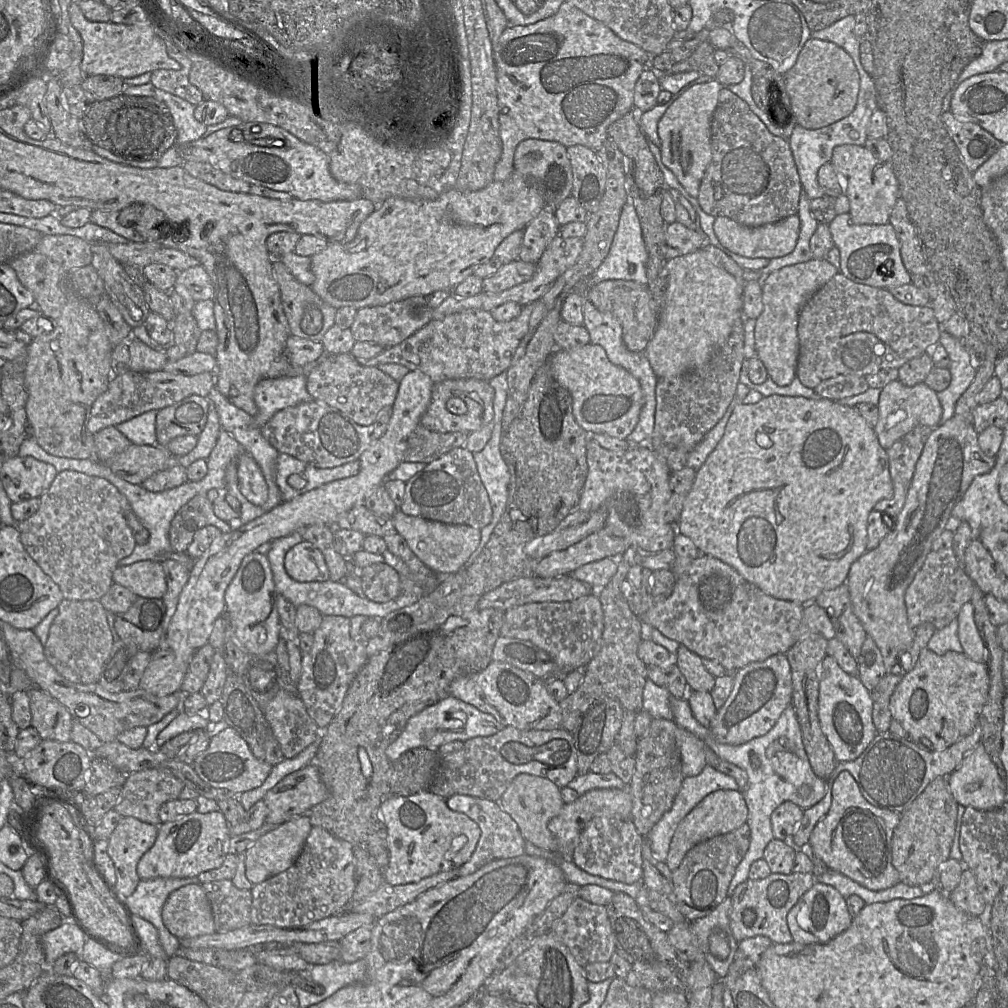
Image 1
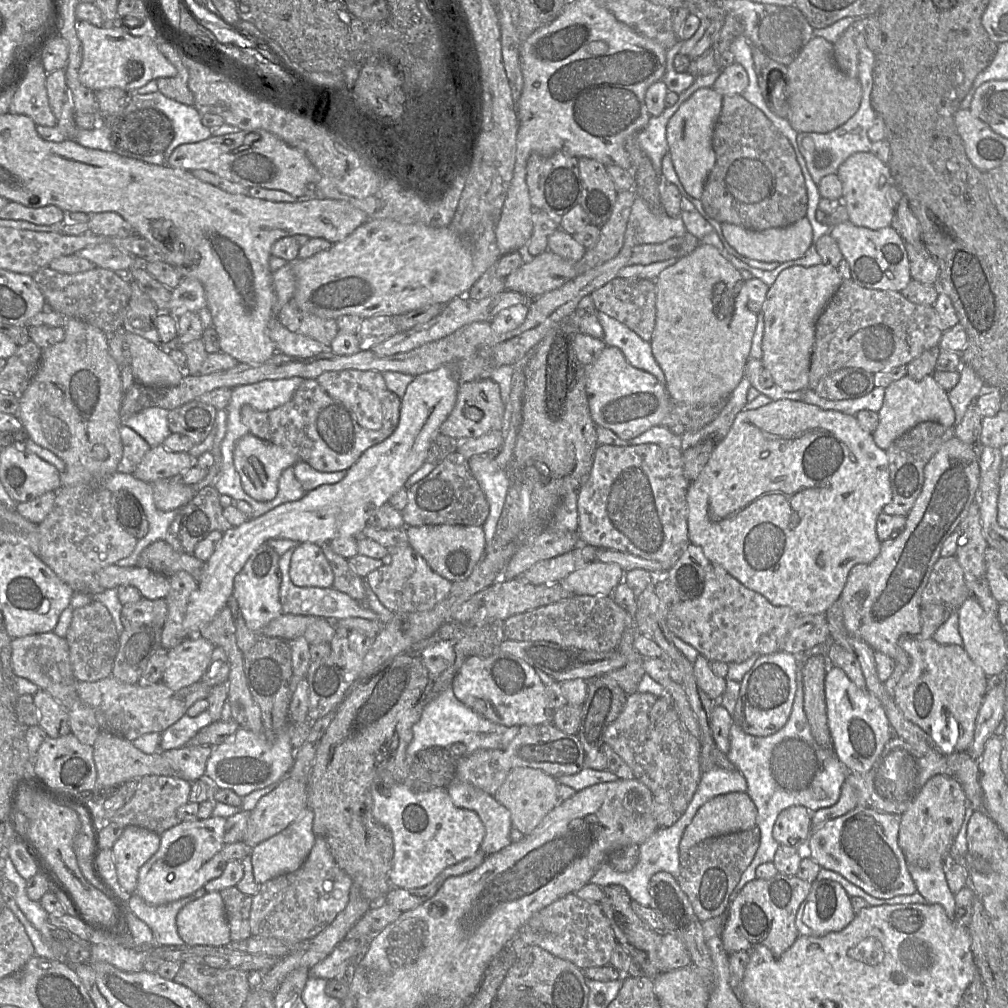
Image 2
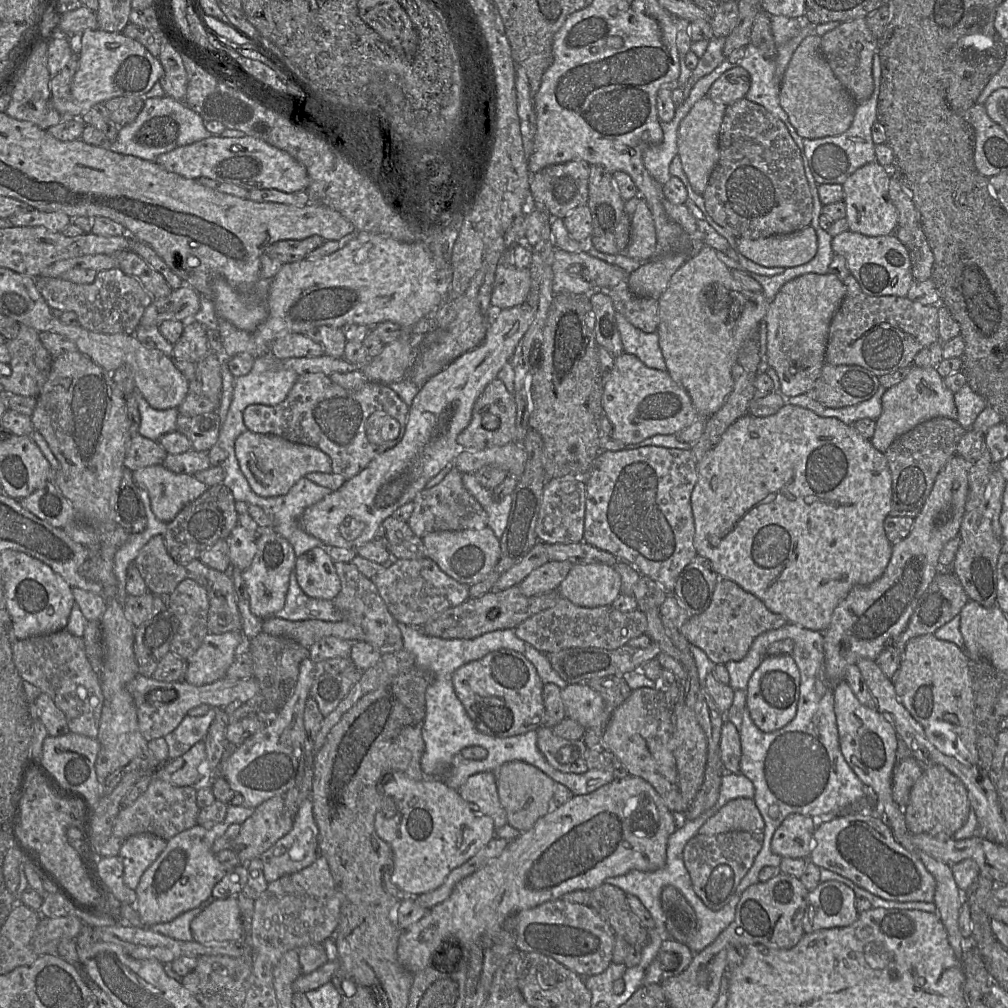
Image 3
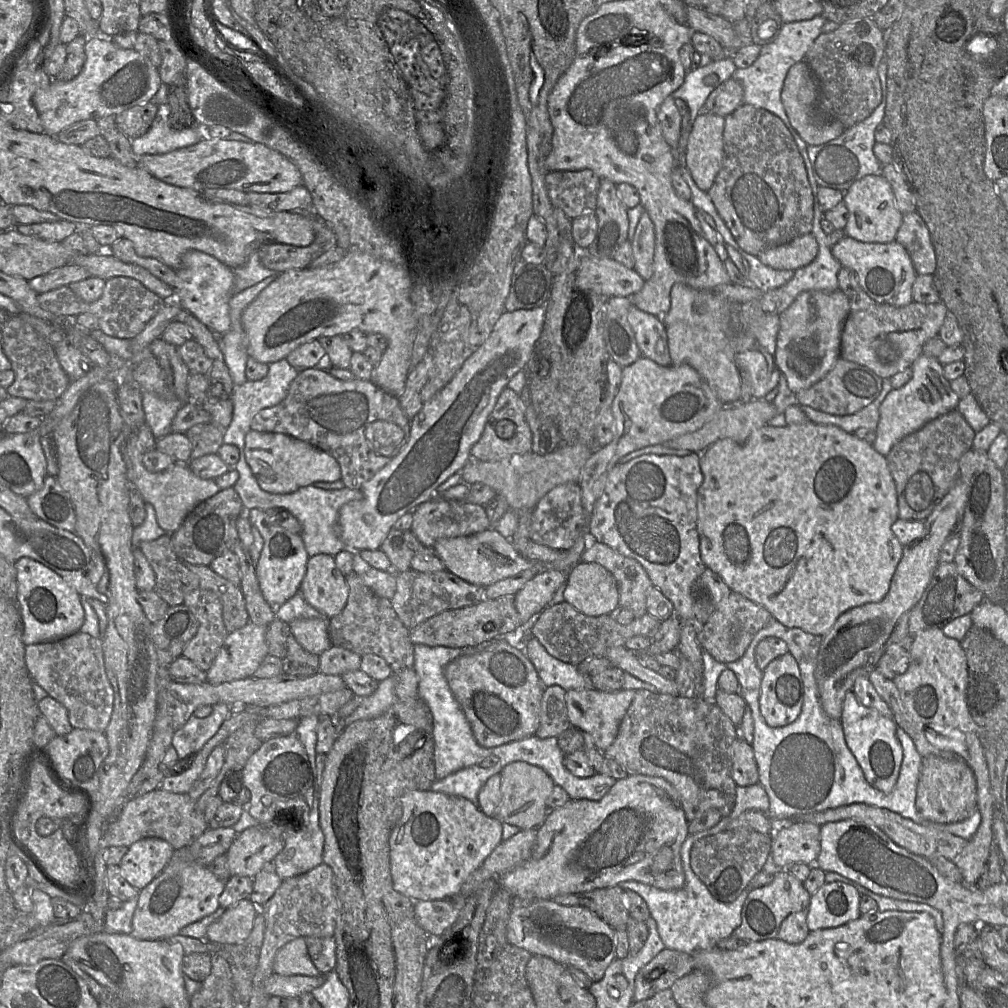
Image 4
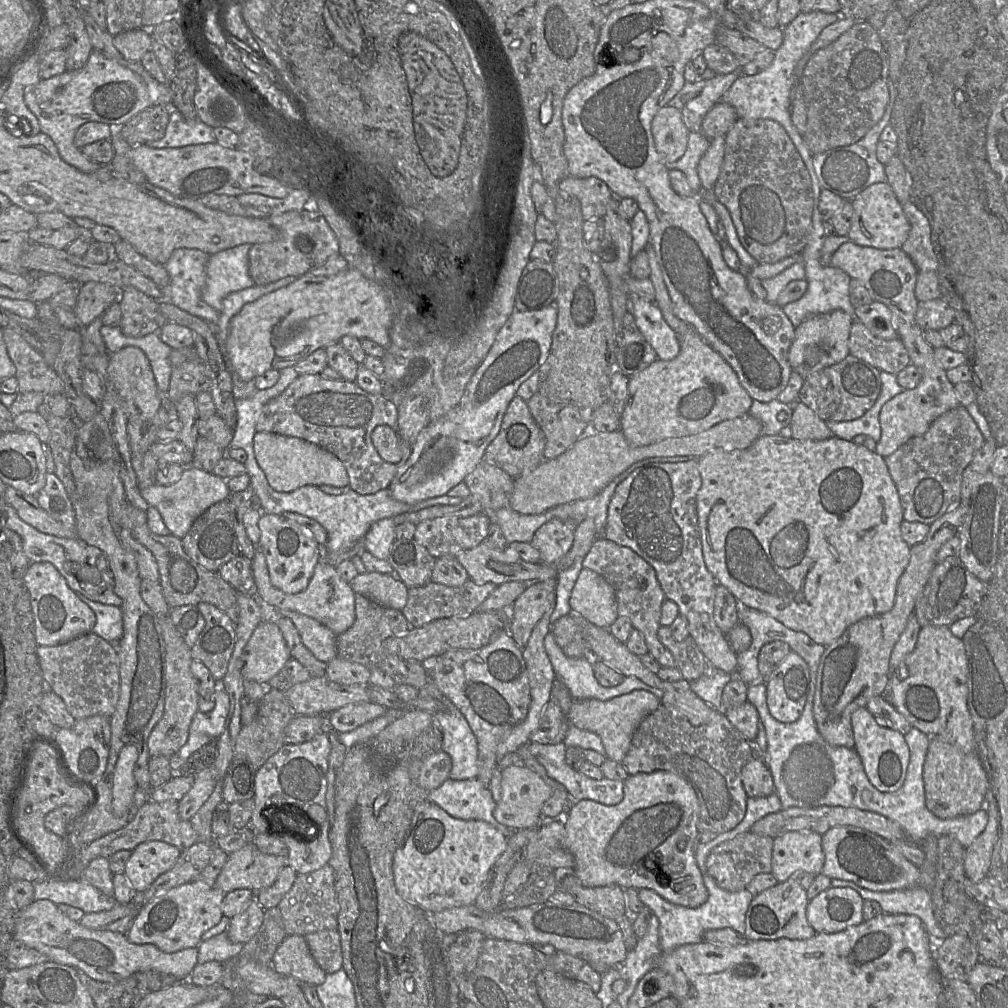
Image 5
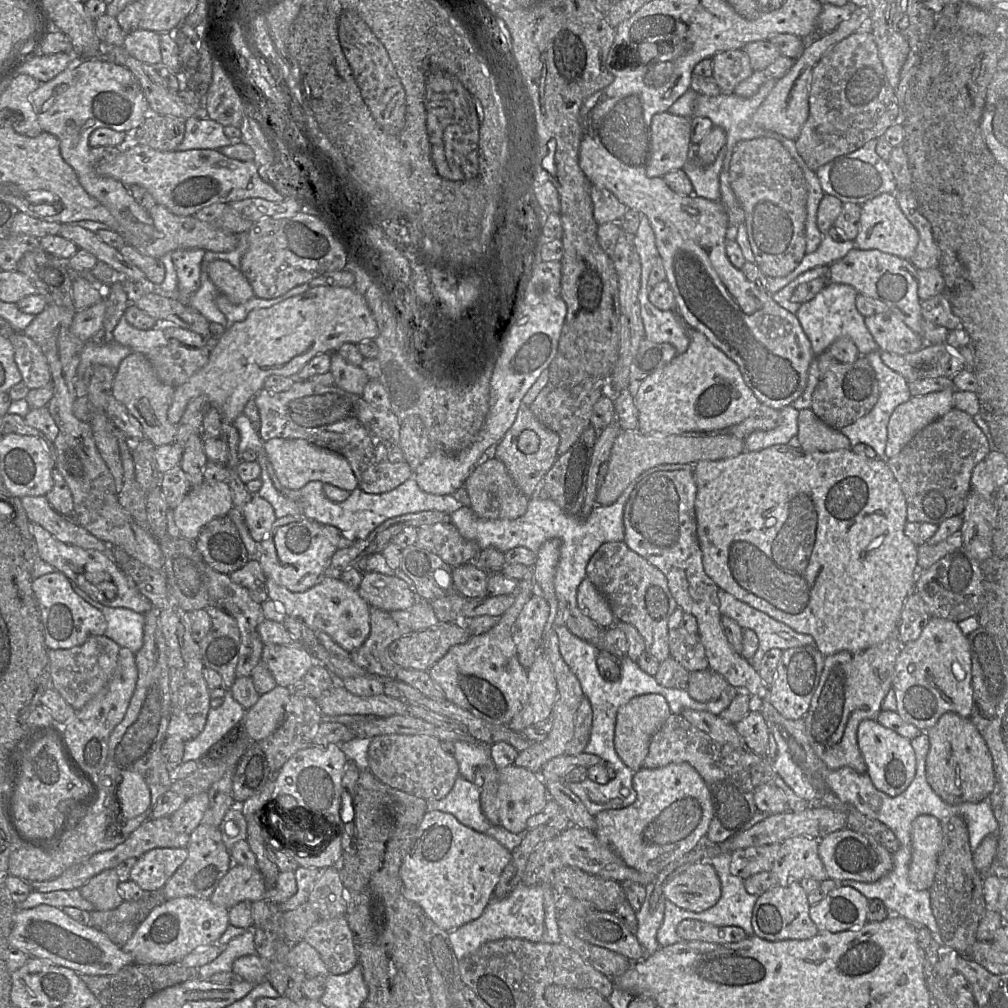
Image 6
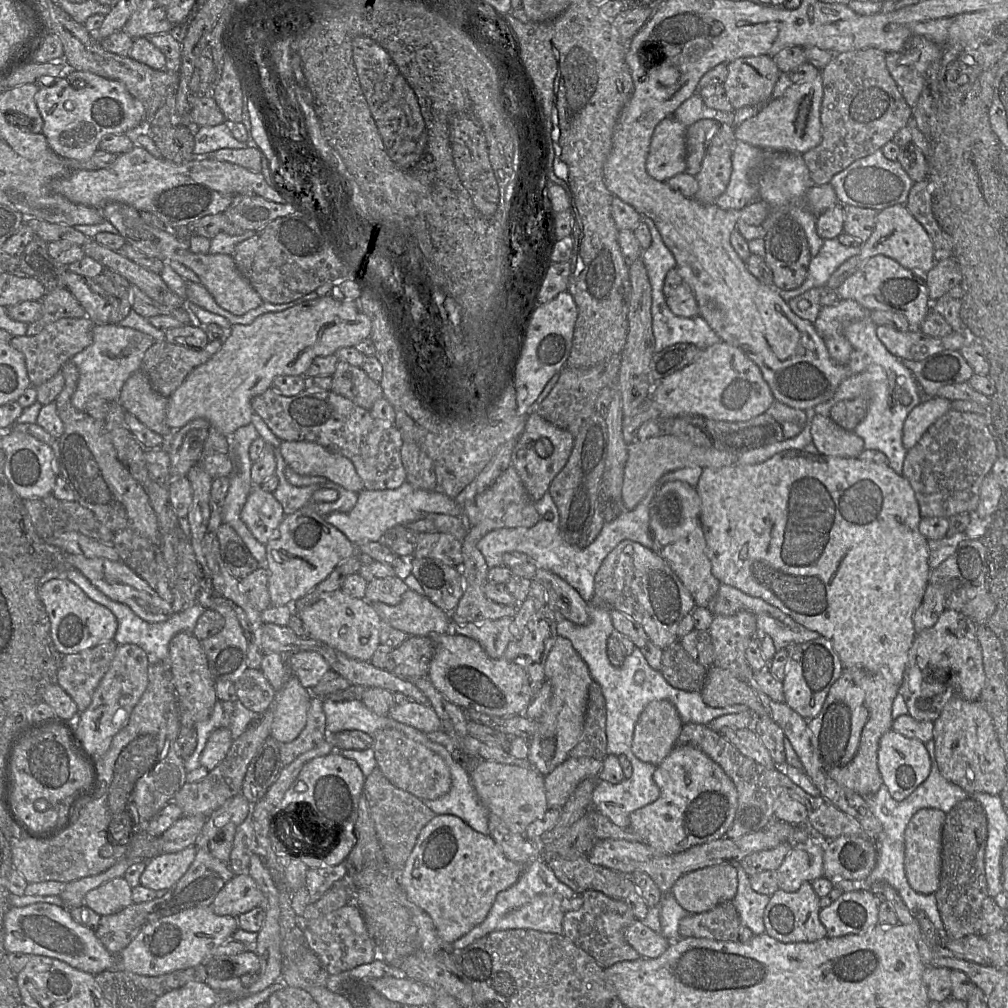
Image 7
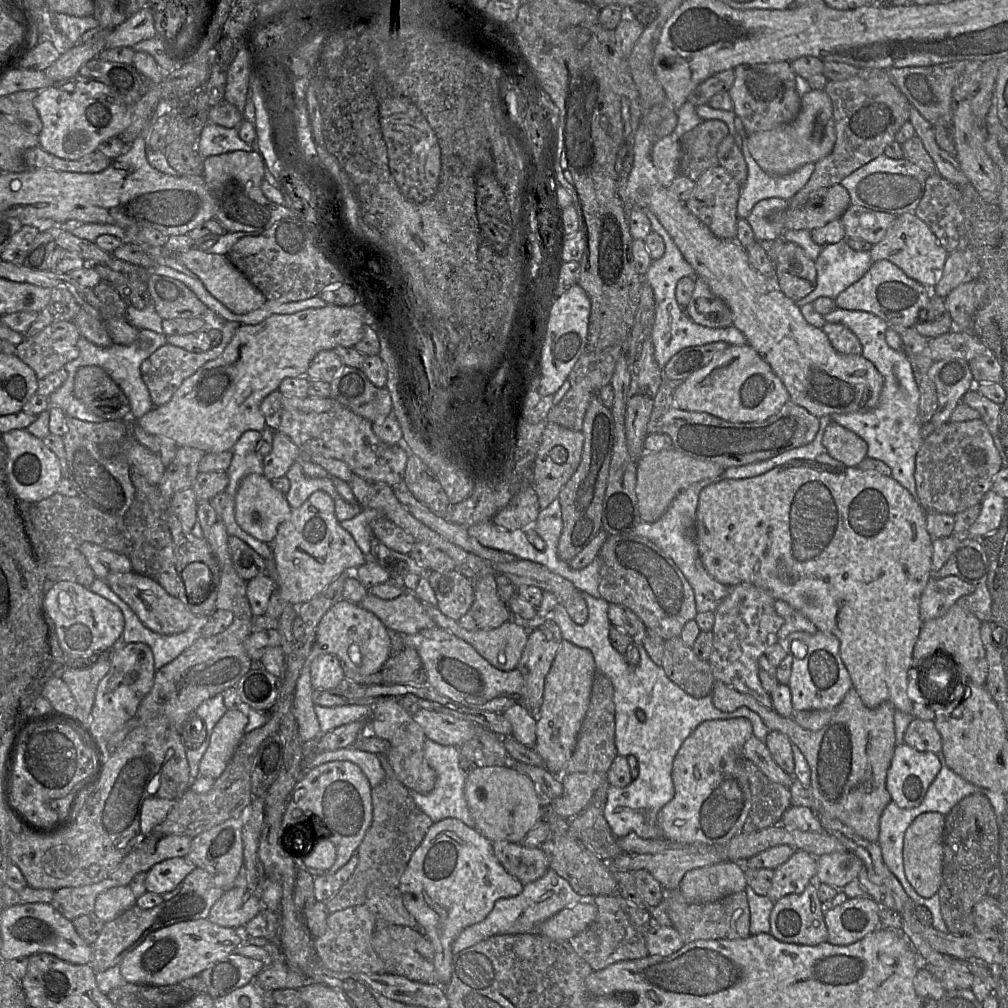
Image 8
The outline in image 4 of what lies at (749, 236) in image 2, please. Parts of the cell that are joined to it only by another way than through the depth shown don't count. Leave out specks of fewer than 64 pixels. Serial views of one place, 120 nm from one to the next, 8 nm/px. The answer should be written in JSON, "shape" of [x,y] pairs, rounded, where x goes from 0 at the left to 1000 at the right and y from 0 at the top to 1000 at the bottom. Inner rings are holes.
{"shape":[[[803,231],[755,250],[751,255],[758,263],[767,267],[789,269],[804,262],[811,251],[812,241],[807,231]]]}

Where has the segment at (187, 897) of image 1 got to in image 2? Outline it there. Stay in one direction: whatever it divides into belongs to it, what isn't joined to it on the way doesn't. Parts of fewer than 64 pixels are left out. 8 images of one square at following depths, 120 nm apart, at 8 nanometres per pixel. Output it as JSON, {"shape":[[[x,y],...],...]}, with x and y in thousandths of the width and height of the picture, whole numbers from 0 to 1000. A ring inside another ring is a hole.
{"shape":[[[205,885],[184,898],[175,910],[175,919],[187,938],[224,938],[229,934],[218,885]]]}

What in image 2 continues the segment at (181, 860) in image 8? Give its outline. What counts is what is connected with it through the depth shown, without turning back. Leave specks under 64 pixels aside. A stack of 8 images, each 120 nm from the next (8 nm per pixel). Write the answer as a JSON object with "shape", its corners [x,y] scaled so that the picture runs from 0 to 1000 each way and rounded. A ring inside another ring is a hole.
{"shape":[[[126,819],[111,840],[119,879],[125,885],[135,885],[139,861],[157,844],[159,828],[138,819]]]}

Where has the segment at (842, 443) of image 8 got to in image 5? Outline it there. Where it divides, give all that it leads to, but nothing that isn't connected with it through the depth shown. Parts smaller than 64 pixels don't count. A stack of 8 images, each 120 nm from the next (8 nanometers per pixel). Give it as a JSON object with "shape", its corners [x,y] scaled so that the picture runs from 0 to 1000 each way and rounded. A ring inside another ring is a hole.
{"shape":[[[794,398],[787,403],[784,425],[790,437],[814,438],[827,433],[819,420]]]}

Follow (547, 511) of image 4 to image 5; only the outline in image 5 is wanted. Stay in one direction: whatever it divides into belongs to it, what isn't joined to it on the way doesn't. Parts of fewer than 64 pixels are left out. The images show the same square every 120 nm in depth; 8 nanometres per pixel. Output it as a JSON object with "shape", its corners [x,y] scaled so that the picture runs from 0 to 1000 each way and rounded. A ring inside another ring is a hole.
{"shape":[[[547,515],[530,530],[527,540],[536,549],[536,558],[550,560],[566,544],[571,520],[557,515]]]}

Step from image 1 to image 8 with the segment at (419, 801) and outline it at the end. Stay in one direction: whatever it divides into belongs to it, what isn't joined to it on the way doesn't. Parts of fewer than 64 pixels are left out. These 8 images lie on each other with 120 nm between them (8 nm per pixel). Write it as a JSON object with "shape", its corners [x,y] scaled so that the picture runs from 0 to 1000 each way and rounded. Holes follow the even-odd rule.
{"shape":[[[452,812],[431,815],[420,834],[409,847],[395,879],[402,900],[412,910],[420,927],[428,934],[431,942],[431,958],[438,978],[442,978],[448,966],[448,938],[463,920],[478,915],[488,904],[493,893],[511,890],[520,877],[506,868],[492,850],[487,834],[471,820],[467,821]]]}

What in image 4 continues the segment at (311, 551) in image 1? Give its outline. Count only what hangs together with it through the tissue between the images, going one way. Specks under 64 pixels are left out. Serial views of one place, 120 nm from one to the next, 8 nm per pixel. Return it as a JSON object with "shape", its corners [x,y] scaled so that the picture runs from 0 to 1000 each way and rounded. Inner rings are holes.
{"shape":[[[314,550],[306,555],[297,586],[323,614],[338,608],[345,594],[342,571],[334,563],[331,553],[325,550]]]}

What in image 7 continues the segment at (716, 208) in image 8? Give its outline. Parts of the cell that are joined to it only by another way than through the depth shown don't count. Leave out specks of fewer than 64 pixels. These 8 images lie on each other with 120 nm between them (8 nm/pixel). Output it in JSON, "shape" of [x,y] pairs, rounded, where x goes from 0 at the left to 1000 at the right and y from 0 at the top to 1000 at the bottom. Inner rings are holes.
{"shape":[[[704,139],[695,163],[695,168],[689,174],[692,181],[692,189],[690,190],[688,197],[696,202],[709,202],[711,196],[719,190],[723,183],[726,173],[725,157],[726,150],[724,147],[710,146],[706,144]]]}

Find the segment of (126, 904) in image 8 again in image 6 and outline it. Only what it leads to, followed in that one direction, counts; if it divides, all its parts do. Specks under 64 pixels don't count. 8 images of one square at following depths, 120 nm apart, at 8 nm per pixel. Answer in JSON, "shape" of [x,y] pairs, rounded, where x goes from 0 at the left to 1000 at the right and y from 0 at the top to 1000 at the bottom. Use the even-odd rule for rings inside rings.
{"shape":[[[105,862],[89,871],[79,885],[83,892],[93,898],[94,903],[111,903],[123,894],[117,883],[118,876],[114,862]]]}

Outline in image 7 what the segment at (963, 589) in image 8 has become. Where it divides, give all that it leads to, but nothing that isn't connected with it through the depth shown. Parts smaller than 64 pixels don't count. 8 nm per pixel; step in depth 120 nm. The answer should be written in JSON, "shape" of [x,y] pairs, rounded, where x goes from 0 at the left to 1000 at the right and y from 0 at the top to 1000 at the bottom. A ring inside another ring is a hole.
{"shape":[[[937,580],[920,581],[916,595],[906,610],[909,628],[926,622],[934,609],[938,605],[938,595],[943,588],[942,582]]]}

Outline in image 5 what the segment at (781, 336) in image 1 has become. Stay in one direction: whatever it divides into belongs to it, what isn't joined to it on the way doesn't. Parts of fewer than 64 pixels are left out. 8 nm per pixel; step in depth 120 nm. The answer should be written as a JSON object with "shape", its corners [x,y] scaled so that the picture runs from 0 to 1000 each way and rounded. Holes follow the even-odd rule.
{"shape":[[[834,308],[804,313],[789,325],[789,334],[782,350],[787,369],[797,375],[834,359],[842,352],[842,333],[846,320],[843,313]]]}

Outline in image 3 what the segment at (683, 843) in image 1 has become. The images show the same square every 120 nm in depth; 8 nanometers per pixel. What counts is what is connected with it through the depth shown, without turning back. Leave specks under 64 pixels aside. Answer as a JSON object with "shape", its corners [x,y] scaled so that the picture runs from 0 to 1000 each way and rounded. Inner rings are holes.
{"shape":[[[729,792],[717,799],[693,821],[694,828],[725,824],[756,825],[759,816],[747,793]]]}

